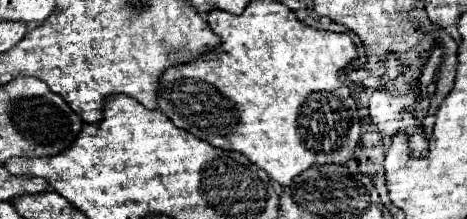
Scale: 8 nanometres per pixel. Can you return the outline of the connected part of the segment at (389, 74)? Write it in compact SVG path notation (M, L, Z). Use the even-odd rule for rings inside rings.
M390 55L390 57L386 59L386 75L382 77L382 81L390 81L390 79L398 77L398 75L400 75L400 71L402 71L400 61L398 61L394 55Z

